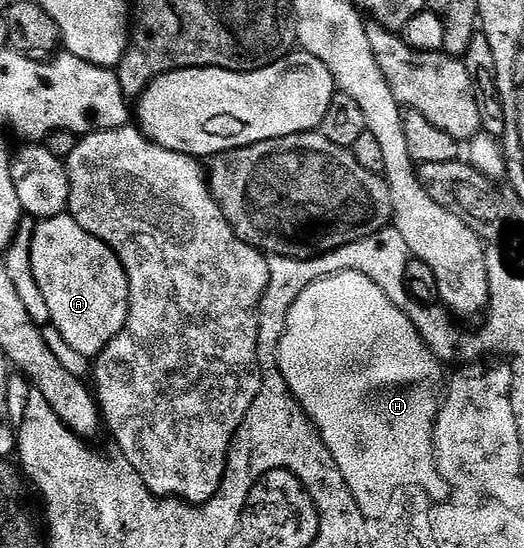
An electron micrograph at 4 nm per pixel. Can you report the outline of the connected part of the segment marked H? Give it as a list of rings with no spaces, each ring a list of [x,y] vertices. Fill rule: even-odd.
[[[342,272],[321,277],[318,281],[311,283],[302,294],[294,299],[288,312],[284,314],[284,319],[285,330],[282,331],[281,342],[277,345],[277,365],[281,368],[280,380],[293,393],[293,397],[313,424],[325,429],[325,441],[329,441],[329,445],[333,445],[331,453],[337,453],[337,457],[341,460],[339,468],[354,499],[365,505],[380,503],[383,499],[387,499],[387,494],[392,489],[397,489],[397,485],[425,485],[425,489],[429,489],[429,493],[437,493],[437,497],[442,497],[441,493],[445,493],[445,485],[434,476],[430,461],[438,370],[433,369],[433,361],[429,361],[429,349],[425,346],[424,340],[419,333],[413,333],[412,321],[408,315],[400,310],[373,281],[363,279],[358,273]]]

